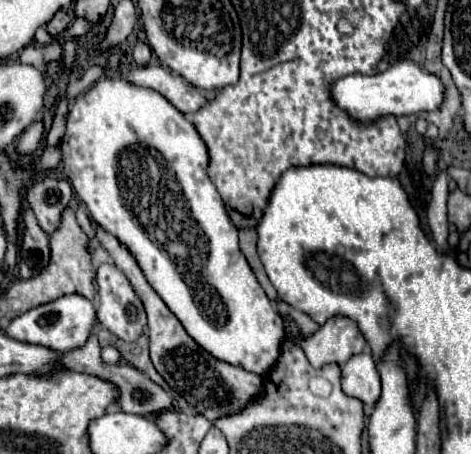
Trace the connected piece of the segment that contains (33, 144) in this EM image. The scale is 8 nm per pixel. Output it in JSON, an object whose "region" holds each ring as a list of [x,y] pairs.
{"region":[[[32,122],[32,124],[24,130],[24,134],[20,136],[18,146],[16,146],[16,152],[18,152],[20,156],[32,158],[32,156],[40,150],[40,146],[42,146],[42,142],[44,142],[44,134],[46,134],[44,122]]]}

